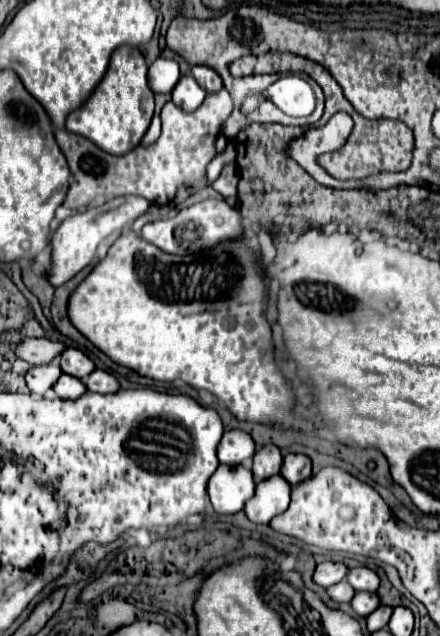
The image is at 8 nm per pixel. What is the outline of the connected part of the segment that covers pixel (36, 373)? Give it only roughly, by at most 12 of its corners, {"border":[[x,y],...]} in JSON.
{"border":[[58,363],[30,367],[26,385],[44,395],[62,371]]}

